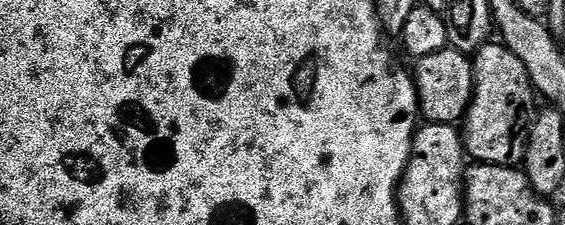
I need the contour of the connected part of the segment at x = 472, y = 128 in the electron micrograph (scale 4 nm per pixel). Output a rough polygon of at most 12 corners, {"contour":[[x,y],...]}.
{"contour":[[473,53],[464,117],[471,161],[518,166],[536,115],[524,62]]}

